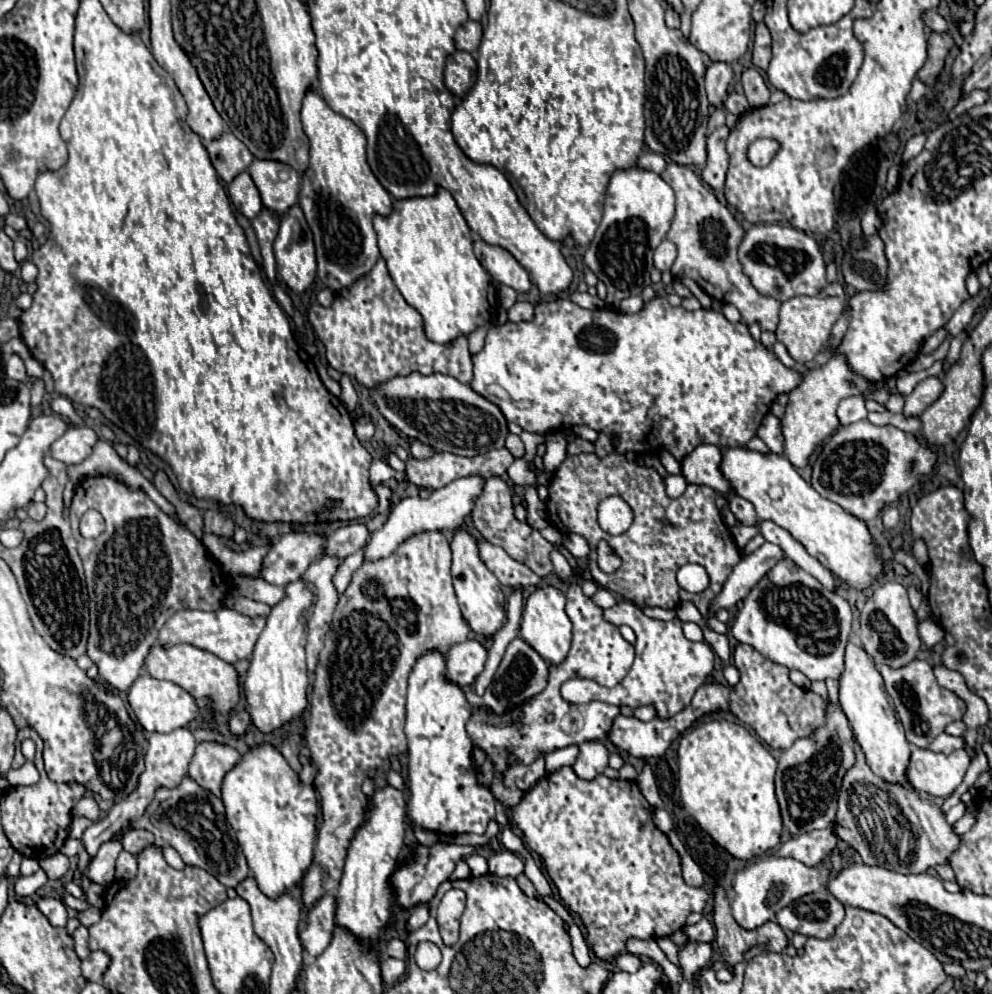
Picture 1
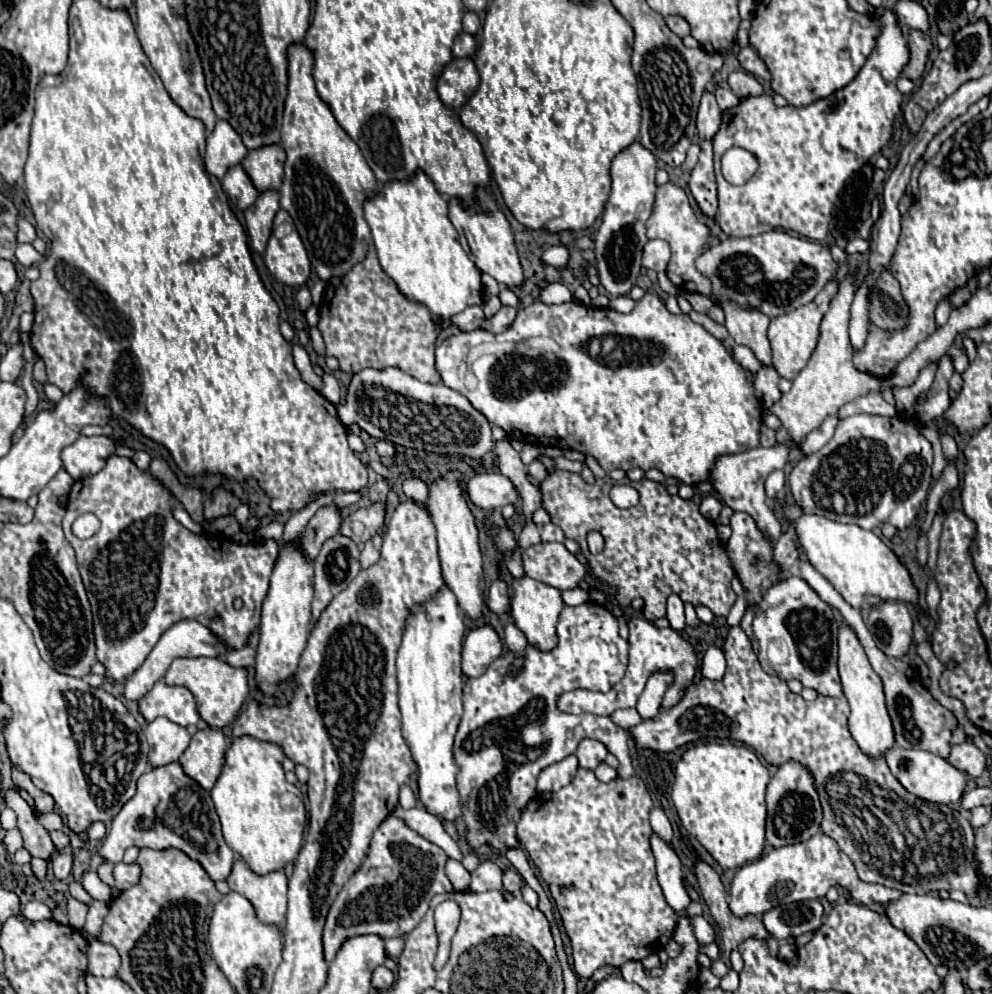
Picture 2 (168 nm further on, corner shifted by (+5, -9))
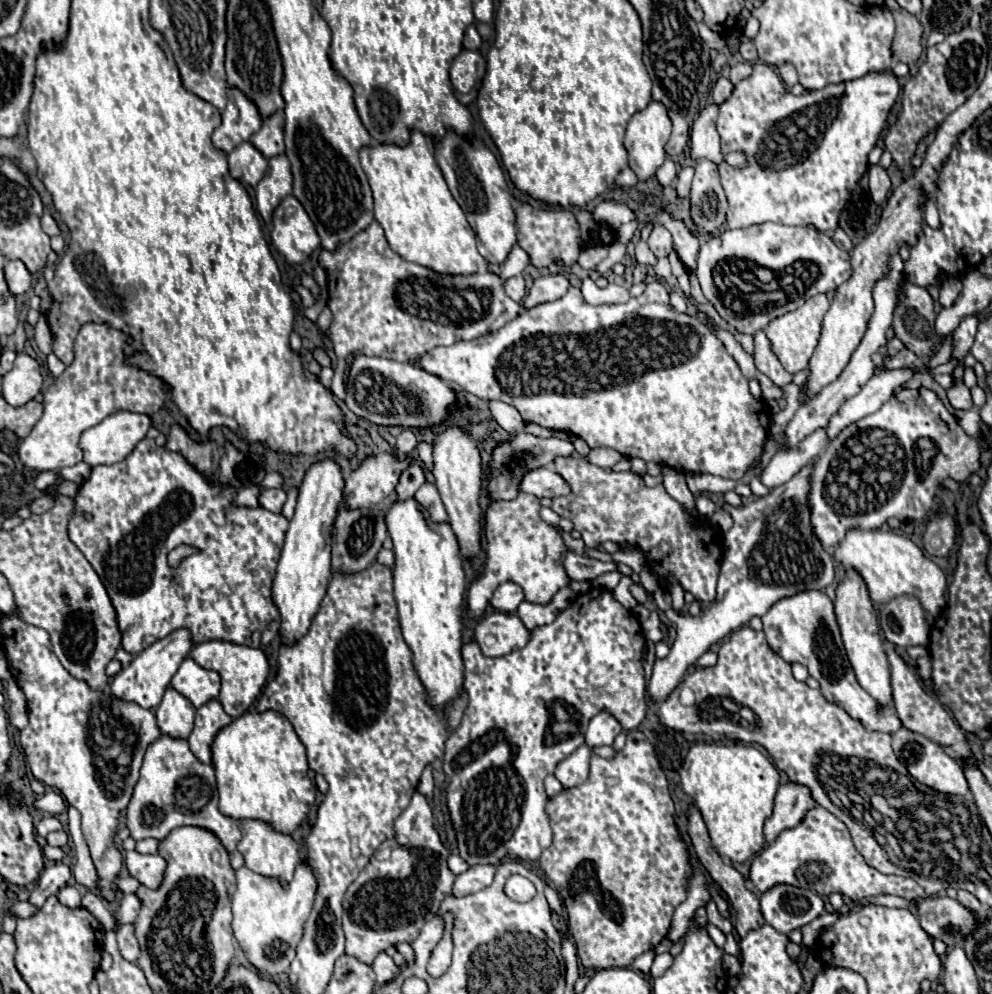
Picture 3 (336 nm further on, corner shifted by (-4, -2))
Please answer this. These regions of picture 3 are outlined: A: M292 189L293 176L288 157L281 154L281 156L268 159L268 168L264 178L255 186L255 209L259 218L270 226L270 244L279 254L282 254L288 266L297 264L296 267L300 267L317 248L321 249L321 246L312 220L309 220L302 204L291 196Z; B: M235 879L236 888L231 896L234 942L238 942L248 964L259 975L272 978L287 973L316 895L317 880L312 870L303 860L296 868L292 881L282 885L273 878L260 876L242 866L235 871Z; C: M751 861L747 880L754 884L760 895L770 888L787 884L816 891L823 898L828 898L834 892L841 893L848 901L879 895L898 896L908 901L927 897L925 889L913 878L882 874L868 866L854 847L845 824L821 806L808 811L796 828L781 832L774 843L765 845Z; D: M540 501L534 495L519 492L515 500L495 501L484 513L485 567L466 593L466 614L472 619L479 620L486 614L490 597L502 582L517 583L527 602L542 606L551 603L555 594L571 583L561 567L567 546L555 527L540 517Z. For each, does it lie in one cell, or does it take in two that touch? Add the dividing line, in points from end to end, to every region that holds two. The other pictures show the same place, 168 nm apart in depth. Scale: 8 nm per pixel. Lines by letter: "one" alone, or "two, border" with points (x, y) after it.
A: two, border (290, 195), (273, 210), (270, 225)
B: one
C: one
D: one

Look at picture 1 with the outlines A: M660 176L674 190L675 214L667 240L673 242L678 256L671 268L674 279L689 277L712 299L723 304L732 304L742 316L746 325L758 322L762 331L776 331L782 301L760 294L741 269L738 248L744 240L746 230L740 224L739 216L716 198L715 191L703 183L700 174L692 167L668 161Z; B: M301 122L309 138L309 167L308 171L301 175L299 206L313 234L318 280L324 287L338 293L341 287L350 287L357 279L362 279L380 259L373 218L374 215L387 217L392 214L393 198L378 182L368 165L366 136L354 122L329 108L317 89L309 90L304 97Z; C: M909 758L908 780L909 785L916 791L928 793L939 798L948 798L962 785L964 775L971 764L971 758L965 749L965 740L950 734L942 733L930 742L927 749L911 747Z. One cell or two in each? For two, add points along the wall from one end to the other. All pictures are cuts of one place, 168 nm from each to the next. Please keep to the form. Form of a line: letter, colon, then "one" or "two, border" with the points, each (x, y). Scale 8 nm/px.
A: one
B: one
C: two, border (926, 749), (946, 754), (958, 748), (964, 749)

